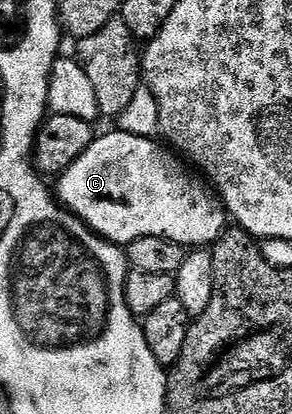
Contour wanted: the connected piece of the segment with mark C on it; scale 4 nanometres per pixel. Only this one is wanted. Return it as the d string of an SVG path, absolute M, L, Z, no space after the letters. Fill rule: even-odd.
M113 128L102 138L101 135L94 137L91 148L87 148L87 152L60 175L58 182L61 183L55 186L55 190L61 205L108 242L128 244L143 236L159 236L186 248L212 247L227 229L227 211L220 197L200 177L192 178L190 167L172 149L158 142L128 134L119 128Z

